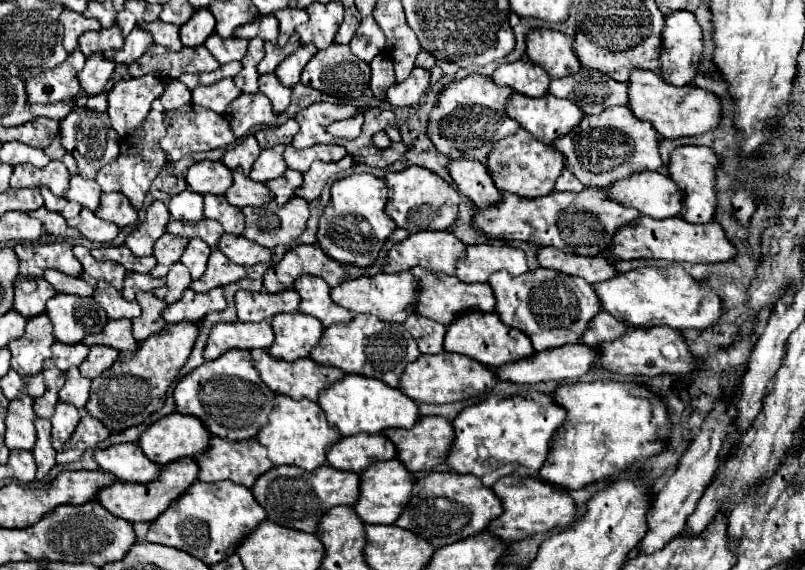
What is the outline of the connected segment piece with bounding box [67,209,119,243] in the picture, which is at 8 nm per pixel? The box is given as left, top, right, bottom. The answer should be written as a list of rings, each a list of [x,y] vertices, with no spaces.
[[[83,209],[75,219],[69,219],[67,225],[69,227],[75,227],[83,237],[87,237],[91,241],[97,241],[97,243],[109,243],[119,233],[119,227],[115,223],[109,223],[109,221],[99,219],[89,209]]]

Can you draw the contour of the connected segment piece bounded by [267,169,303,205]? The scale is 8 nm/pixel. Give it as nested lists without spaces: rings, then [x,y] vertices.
[[[287,169],[285,175],[267,181],[267,187],[273,191],[275,201],[281,205],[281,203],[287,203],[295,195],[295,189],[301,187],[301,183],[303,183],[303,175],[299,171]]]

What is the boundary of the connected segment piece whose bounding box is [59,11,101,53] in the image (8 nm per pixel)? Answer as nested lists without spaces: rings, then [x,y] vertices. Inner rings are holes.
[[[63,11],[59,21],[65,27],[65,39],[63,39],[63,47],[67,53],[73,53],[73,49],[77,47],[77,37],[85,31],[99,31],[99,23],[95,19],[87,19],[83,15],[77,15],[73,11]]]

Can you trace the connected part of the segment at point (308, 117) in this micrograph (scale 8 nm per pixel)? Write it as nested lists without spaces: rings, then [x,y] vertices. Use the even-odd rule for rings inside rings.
[[[313,103],[301,109],[295,115],[295,121],[299,123],[301,129],[293,137],[293,147],[305,149],[317,143],[339,143],[339,139],[327,133],[329,123],[353,117],[357,113],[359,113],[359,107],[355,105],[331,105],[331,103]]]

